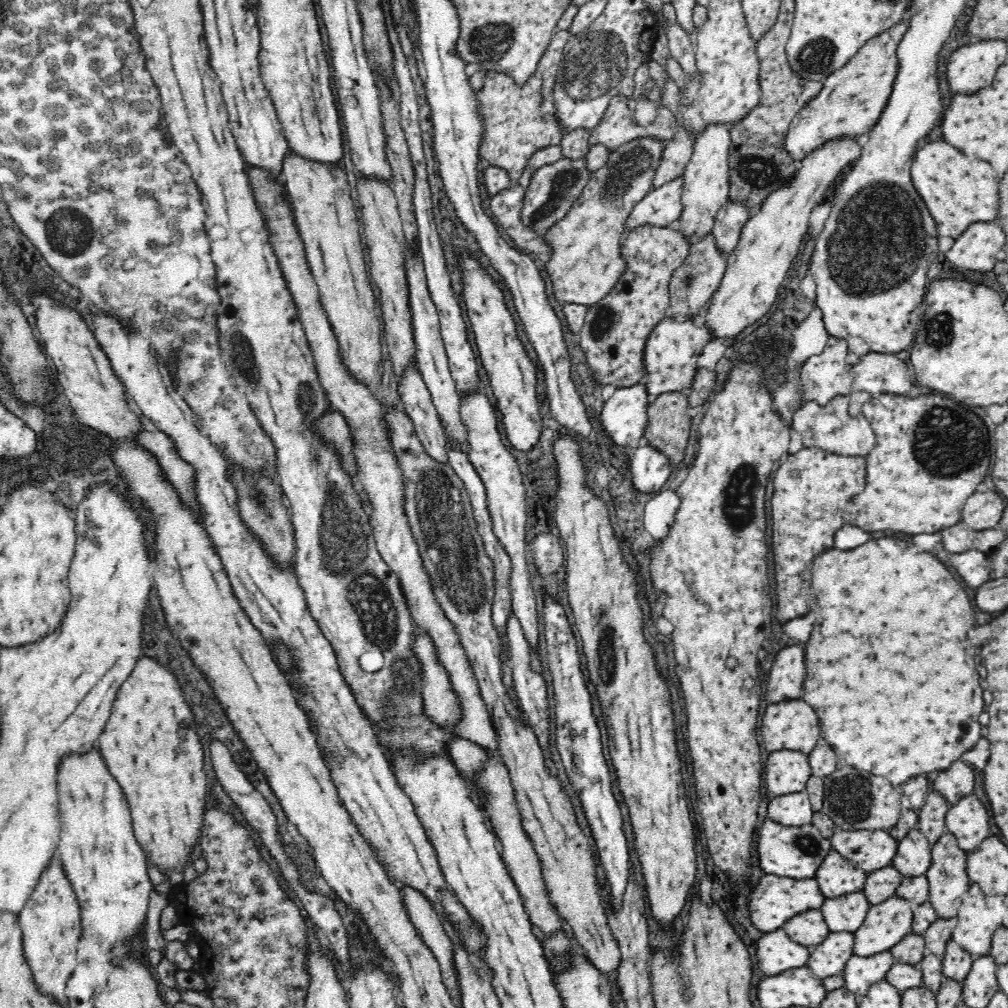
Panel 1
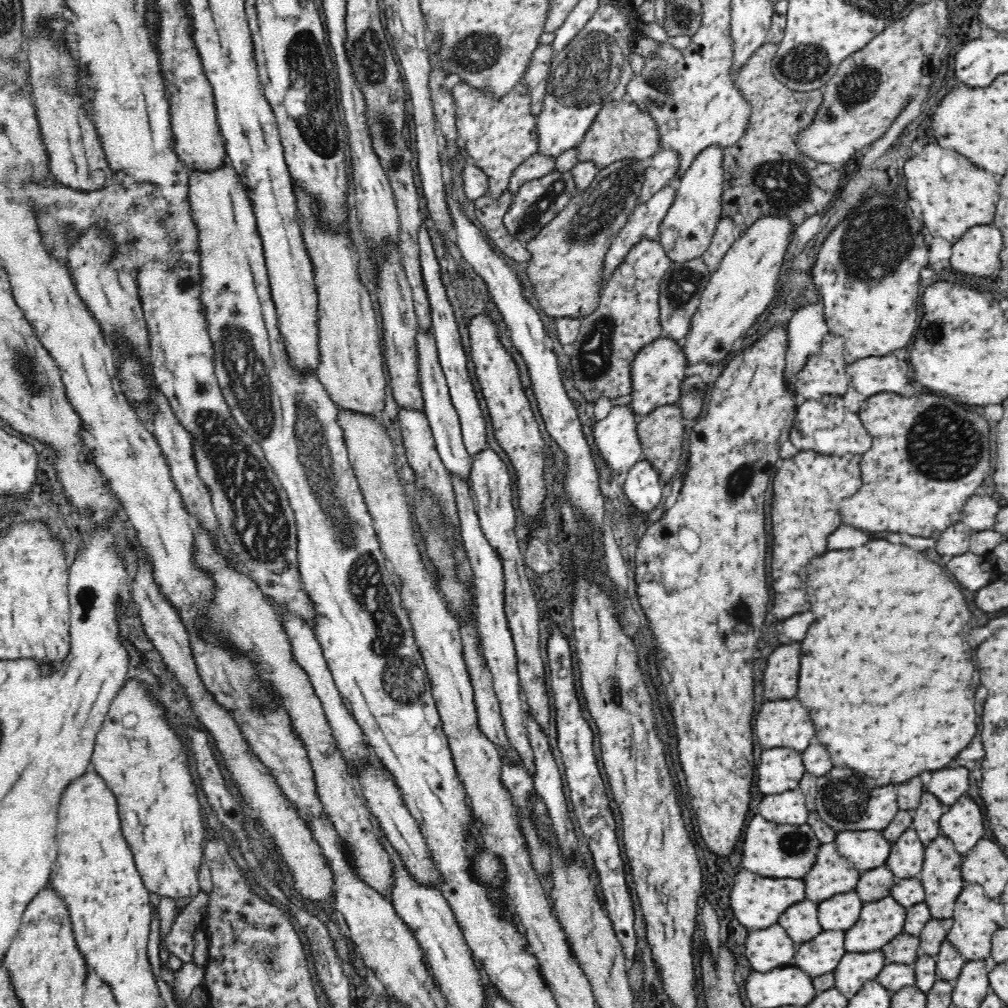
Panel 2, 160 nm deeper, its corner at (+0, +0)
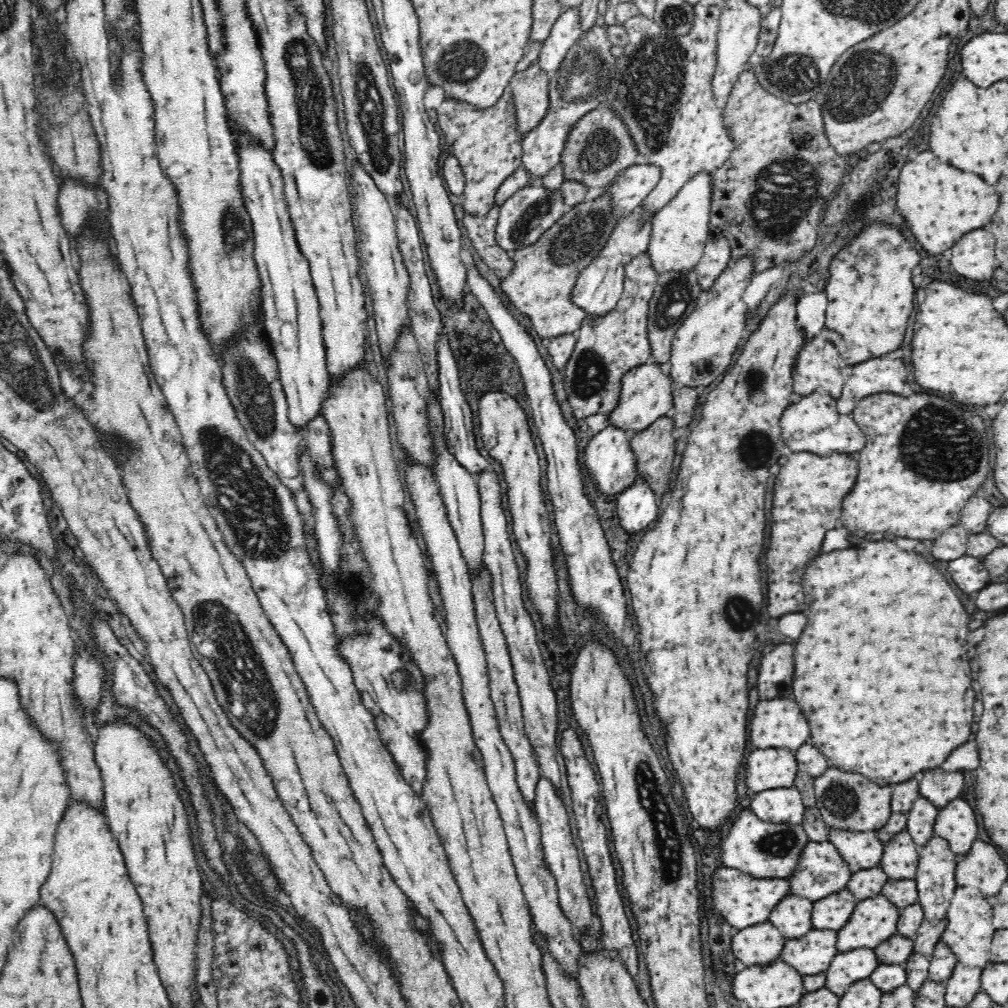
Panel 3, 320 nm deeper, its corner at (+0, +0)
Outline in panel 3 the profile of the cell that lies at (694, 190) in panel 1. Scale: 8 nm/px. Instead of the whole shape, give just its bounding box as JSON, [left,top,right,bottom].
[644,173,712,276]

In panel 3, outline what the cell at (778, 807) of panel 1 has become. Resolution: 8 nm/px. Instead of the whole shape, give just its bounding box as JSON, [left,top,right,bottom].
[749,786,805,824]

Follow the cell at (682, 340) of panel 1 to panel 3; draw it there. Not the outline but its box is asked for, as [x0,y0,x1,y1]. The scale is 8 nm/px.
[606,362,673,434]

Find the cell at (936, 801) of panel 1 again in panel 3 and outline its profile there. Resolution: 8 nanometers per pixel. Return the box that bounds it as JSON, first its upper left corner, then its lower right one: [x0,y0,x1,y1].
[906,798,940,848]

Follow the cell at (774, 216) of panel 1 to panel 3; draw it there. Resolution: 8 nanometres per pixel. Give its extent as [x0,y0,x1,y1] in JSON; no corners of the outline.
[668,257,753,390]

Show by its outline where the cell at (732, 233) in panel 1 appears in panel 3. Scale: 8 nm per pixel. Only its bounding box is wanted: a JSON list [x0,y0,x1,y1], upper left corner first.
[695,238,731,291]

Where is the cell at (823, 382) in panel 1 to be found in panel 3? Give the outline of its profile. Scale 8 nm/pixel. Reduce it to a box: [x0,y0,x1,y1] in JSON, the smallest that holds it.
[790,330,844,399]

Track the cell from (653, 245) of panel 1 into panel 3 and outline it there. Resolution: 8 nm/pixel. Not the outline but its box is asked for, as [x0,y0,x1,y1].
[564,253,658,420]

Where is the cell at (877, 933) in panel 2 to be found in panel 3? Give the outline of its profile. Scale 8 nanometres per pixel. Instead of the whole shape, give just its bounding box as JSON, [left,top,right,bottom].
[837,894,899,953]

